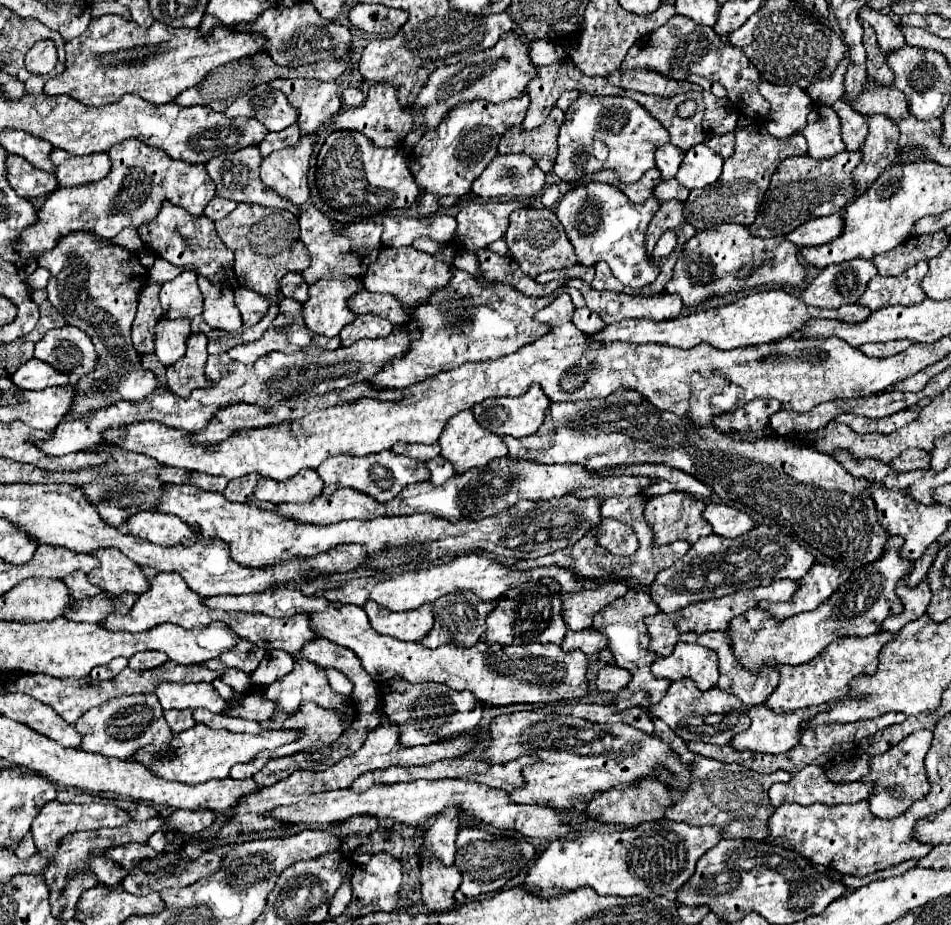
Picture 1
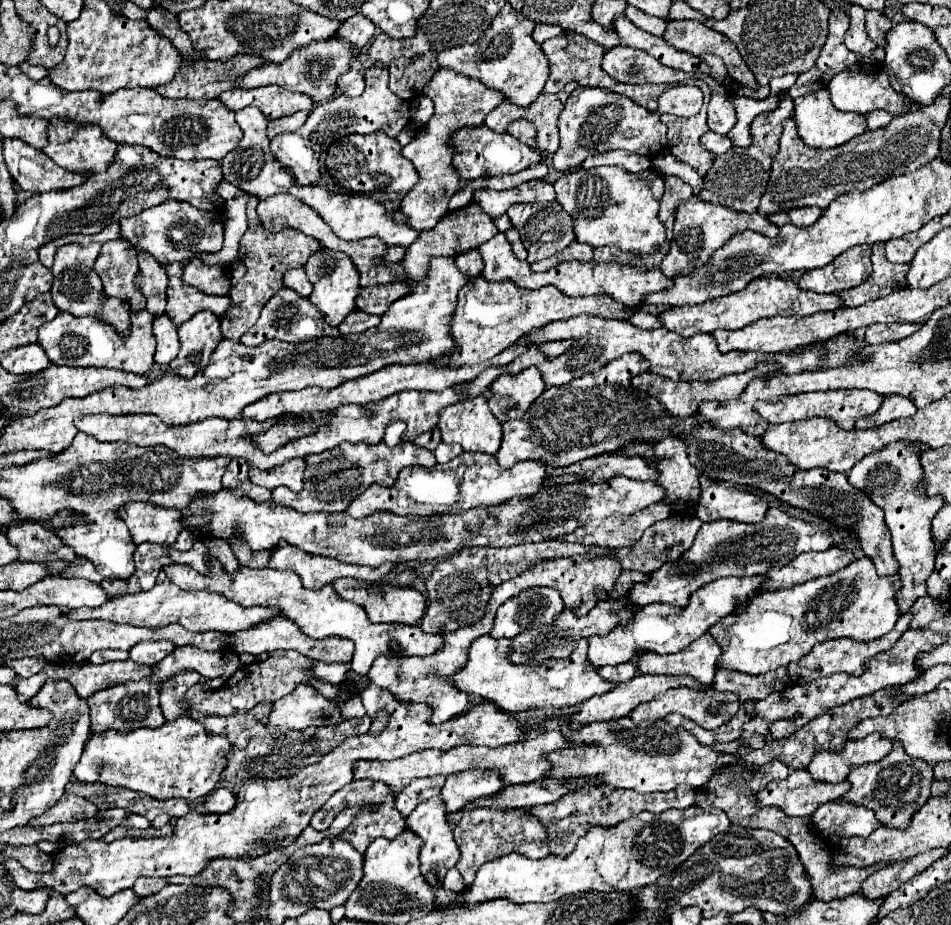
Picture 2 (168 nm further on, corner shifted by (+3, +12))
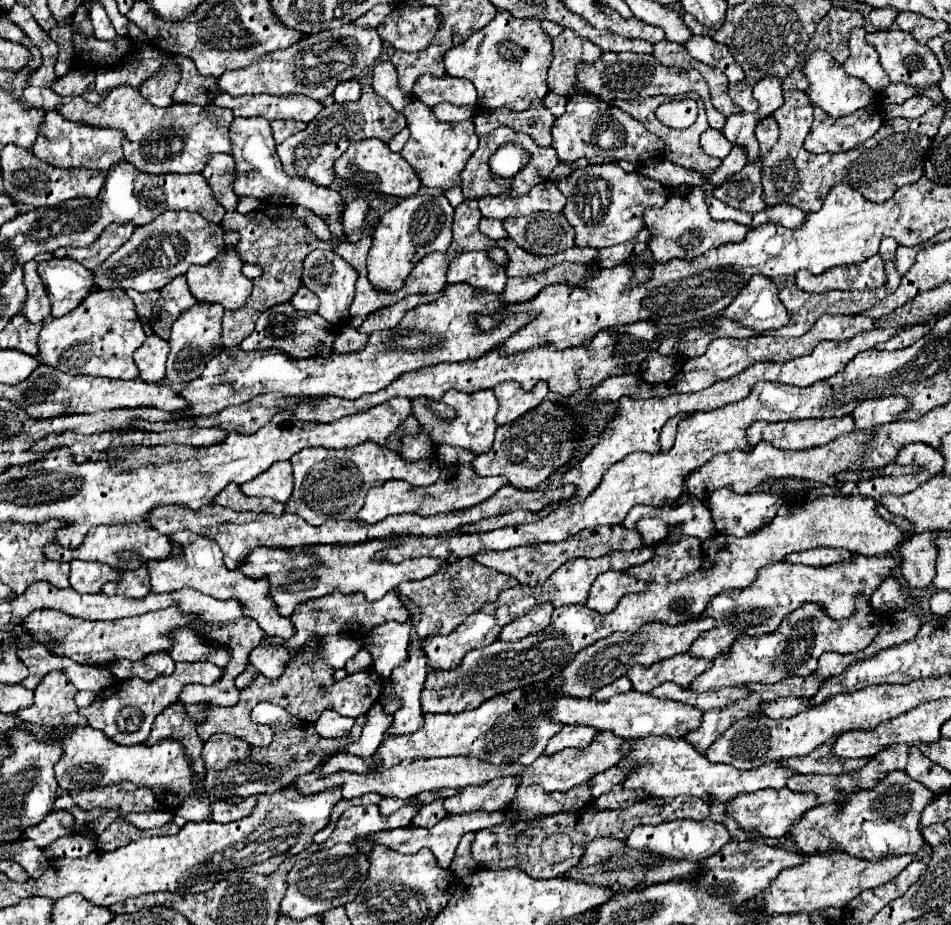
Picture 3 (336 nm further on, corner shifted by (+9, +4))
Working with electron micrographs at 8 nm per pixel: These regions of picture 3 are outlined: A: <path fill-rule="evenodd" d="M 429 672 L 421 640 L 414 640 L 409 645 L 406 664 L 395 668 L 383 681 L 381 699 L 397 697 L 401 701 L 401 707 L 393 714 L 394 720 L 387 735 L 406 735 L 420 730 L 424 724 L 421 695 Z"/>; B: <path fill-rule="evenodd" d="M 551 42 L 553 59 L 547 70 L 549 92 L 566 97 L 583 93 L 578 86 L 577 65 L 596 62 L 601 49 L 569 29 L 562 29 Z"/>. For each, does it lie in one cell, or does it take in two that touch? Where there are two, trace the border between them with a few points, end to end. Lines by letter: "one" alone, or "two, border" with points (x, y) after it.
A: one
B: one

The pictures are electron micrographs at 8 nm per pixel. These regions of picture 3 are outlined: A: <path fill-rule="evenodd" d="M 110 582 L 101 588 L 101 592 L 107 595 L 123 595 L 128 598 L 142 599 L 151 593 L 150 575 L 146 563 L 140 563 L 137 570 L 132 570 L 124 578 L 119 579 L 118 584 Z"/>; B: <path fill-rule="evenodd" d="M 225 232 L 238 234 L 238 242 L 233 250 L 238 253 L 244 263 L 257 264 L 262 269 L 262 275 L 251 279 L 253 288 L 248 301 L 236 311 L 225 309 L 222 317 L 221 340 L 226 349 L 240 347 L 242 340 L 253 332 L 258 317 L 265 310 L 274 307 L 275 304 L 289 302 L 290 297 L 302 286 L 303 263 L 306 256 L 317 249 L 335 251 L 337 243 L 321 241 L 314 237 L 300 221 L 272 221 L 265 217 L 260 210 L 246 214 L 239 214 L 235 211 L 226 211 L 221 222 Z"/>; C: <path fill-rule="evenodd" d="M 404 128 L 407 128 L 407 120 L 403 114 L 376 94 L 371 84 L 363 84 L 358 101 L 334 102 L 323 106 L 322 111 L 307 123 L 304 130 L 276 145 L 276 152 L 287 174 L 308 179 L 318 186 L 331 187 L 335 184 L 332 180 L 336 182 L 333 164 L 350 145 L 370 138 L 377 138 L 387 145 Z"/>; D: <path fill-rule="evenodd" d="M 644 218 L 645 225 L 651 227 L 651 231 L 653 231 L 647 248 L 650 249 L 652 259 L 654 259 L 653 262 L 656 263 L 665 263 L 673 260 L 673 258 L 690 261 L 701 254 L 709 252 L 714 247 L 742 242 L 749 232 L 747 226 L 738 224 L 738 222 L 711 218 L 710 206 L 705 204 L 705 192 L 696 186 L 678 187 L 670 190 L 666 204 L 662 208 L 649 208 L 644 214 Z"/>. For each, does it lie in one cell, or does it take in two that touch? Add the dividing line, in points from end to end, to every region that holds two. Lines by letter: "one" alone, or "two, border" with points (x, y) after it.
A: one
B: one
C: one
D: one

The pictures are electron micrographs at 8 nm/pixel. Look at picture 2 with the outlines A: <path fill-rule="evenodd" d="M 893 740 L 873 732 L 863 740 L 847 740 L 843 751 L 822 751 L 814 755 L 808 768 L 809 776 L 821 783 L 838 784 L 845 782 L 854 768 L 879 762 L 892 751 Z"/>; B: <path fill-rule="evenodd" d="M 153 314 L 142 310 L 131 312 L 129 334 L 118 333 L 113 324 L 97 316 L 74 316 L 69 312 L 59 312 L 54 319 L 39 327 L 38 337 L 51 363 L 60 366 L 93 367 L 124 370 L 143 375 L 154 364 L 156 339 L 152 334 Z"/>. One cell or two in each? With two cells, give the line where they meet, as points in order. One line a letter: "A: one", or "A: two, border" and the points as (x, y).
A: one
B: one

